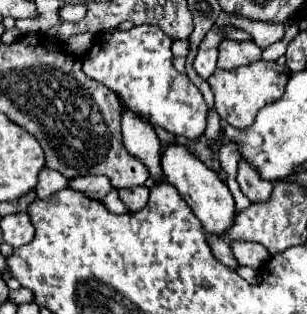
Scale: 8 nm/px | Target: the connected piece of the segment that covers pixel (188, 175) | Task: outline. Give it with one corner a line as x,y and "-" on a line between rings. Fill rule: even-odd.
168,144
162,152
162,170
166,176
166,182
172,184
180,196
186,200
186,204
194,210
196,218
202,222
204,230
208,234
226,234
226,230
230,228
230,224
234,222
234,198
228,190
228,186
218,178
218,174
214,170
210,170
204,162
198,160
198,156
194,156
184,144

